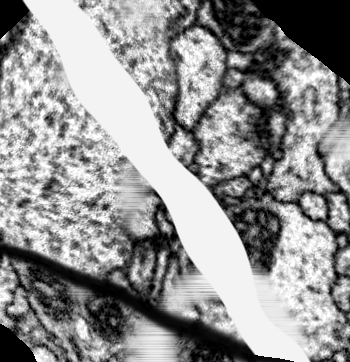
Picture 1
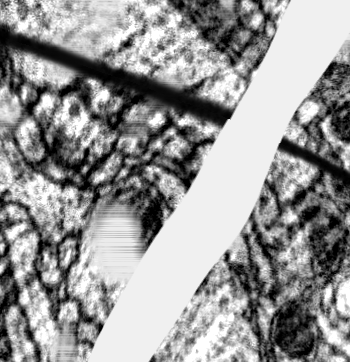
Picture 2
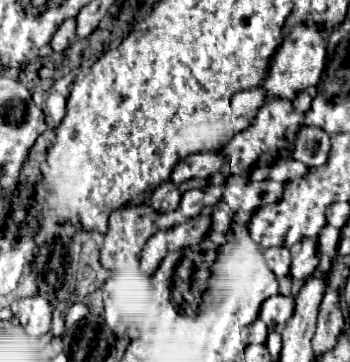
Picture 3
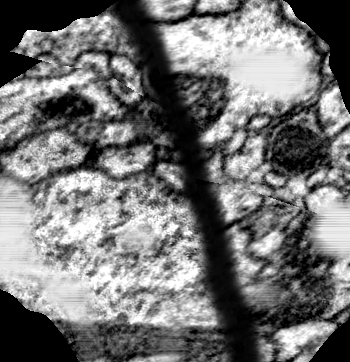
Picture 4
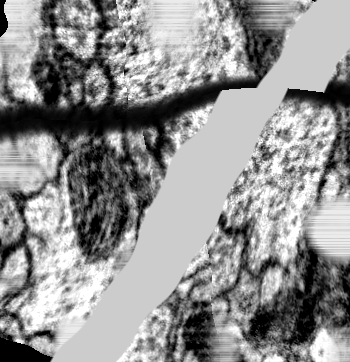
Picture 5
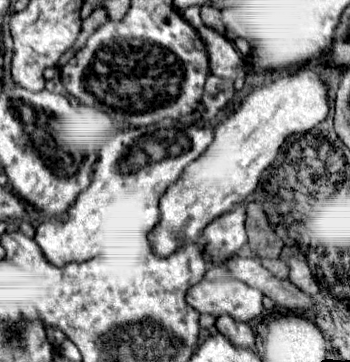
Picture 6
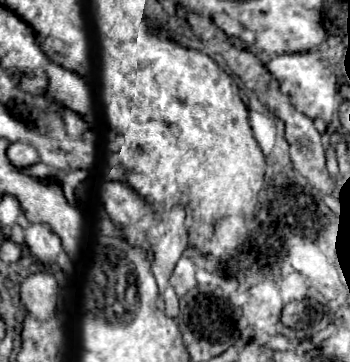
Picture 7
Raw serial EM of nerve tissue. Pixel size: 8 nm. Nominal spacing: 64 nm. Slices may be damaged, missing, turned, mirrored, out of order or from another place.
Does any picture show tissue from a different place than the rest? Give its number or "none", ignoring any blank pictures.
6

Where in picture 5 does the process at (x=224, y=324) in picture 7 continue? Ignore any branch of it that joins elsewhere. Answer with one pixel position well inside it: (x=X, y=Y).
(x=204, y=337)

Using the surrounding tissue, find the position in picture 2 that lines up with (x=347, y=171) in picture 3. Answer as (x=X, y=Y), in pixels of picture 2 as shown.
(x=0, y=170)

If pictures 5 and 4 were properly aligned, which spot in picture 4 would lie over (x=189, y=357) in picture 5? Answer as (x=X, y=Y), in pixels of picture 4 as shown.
(x=306, y=122)

